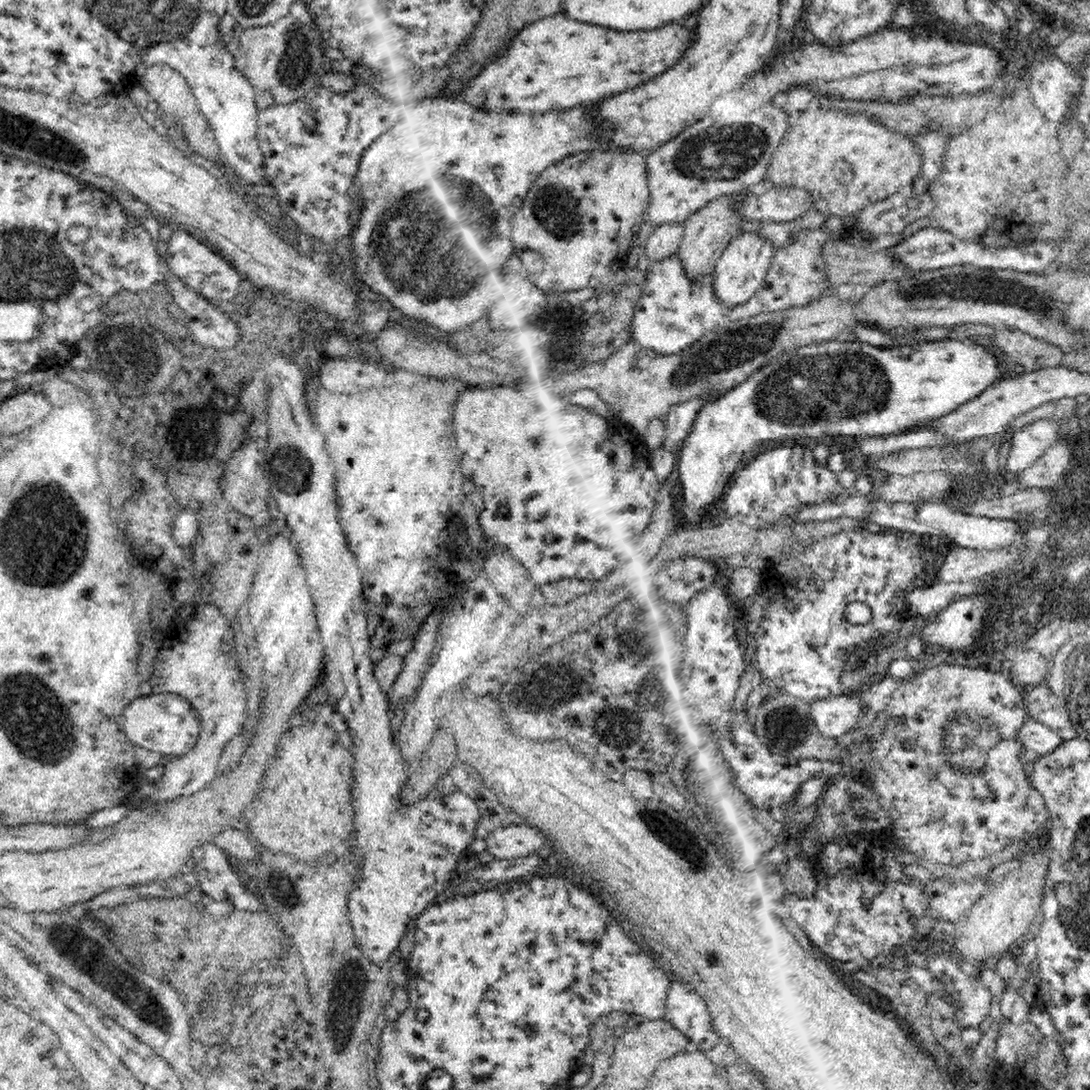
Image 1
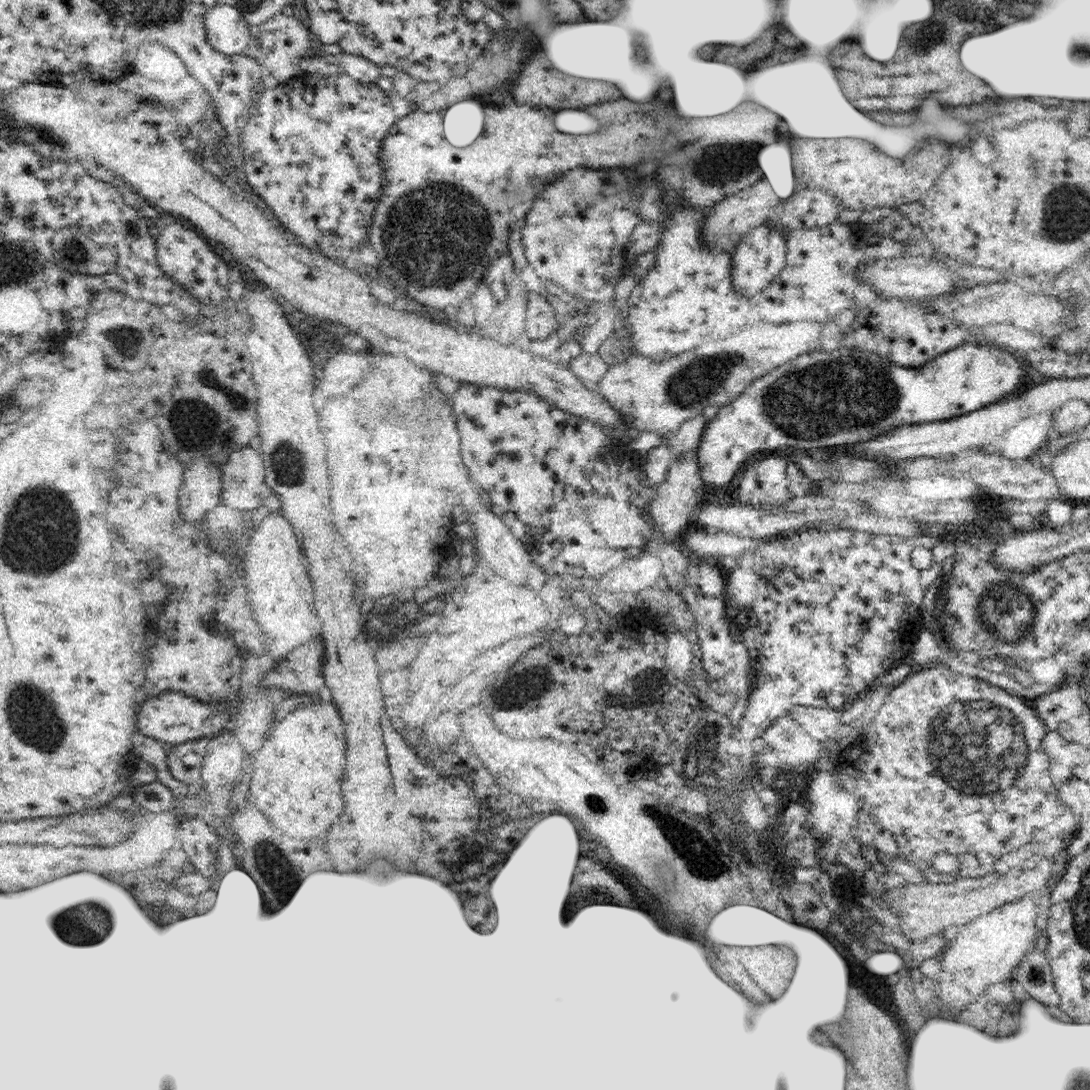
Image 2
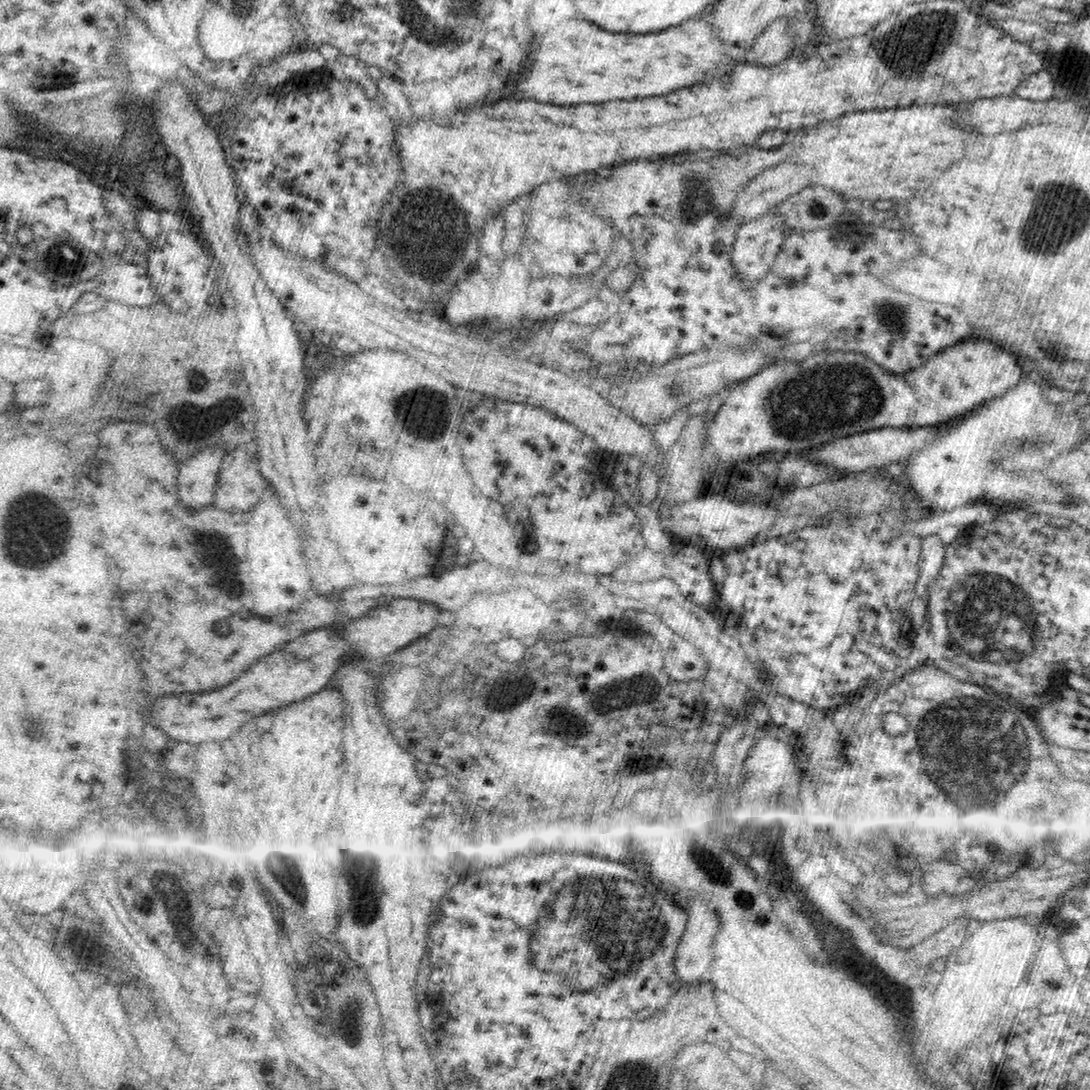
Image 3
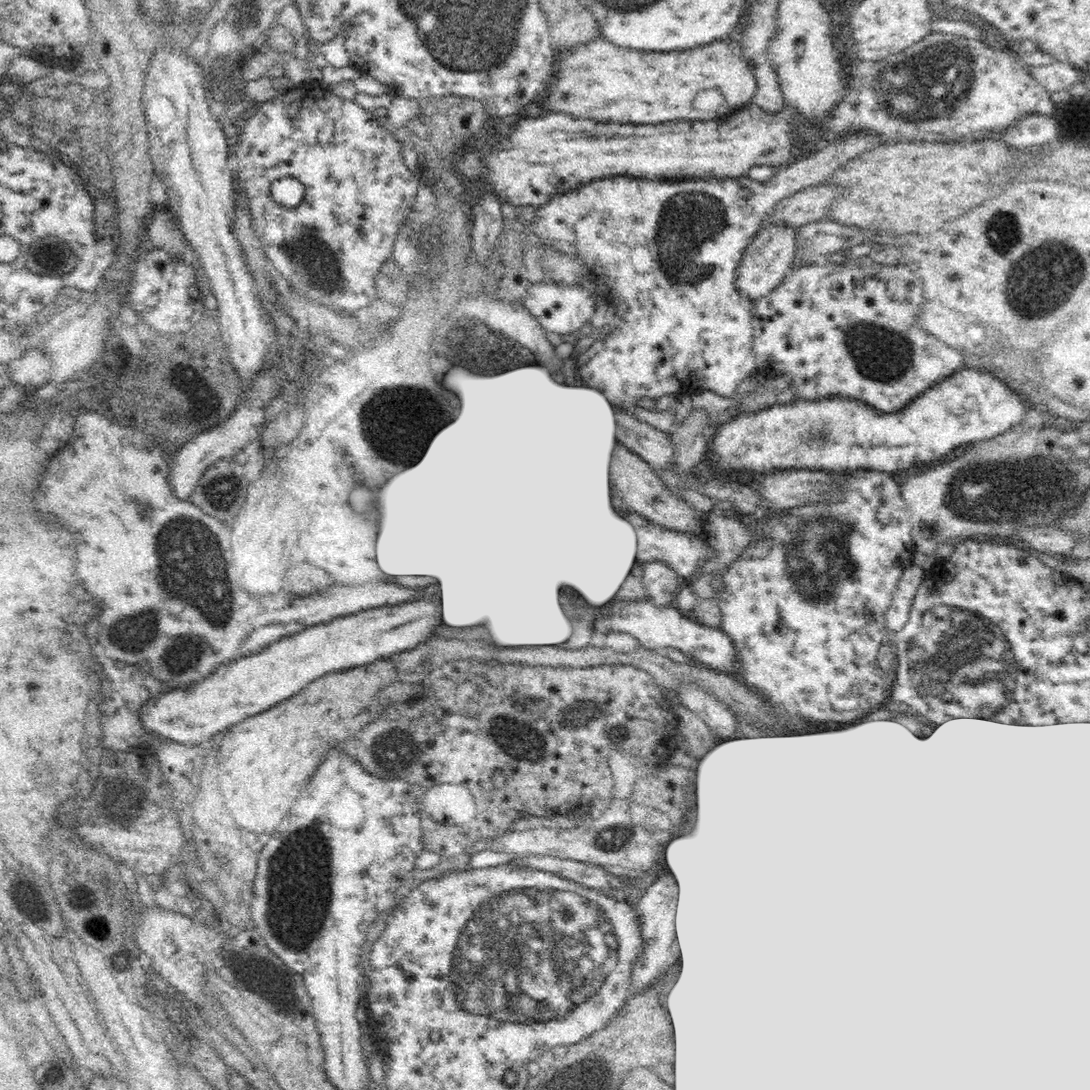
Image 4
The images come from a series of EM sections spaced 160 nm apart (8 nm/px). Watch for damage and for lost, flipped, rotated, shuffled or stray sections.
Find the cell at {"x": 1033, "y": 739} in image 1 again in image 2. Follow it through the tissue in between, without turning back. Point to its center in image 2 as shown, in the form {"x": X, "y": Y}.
{"x": 1066, "y": 755}

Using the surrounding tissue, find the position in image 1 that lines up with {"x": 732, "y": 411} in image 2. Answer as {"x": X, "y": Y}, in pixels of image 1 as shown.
{"x": 729, "y": 403}

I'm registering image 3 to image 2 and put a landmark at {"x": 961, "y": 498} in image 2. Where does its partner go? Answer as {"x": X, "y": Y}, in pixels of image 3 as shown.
{"x": 953, "y": 498}

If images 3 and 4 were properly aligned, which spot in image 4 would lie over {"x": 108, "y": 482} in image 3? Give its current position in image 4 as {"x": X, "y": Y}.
{"x": 86, "y": 477}

